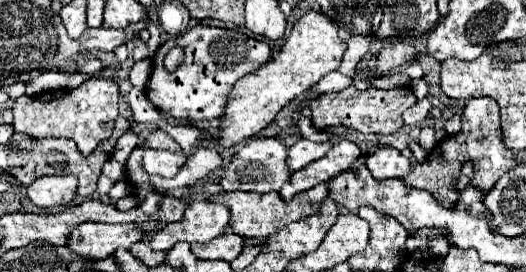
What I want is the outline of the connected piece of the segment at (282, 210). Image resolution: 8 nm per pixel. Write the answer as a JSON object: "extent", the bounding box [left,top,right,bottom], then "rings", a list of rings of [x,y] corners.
{"extent":[208,184,330,238],"rings":[[[318,184],[318,188],[312,188],[310,192],[302,192],[302,194],[296,194],[294,200],[290,202],[284,202],[280,198],[278,192],[268,192],[268,194],[256,194],[256,192],[230,192],[230,194],[216,194],[216,196],[210,196],[208,200],[210,202],[220,202],[220,204],[226,204],[232,212],[232,218],[230,218],[230,226],[236,234],[240,236],[246,236],[246,238],[268,238],[272,236],[276,230],[284,228],[286,224],[290,222],[296,222],[300,218],[308,218],[312,214],[316,214],[324,202],[324,198],[328,196],[328,188],[330,184]]]}

